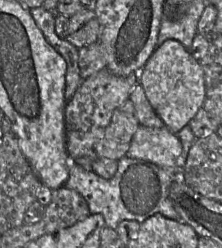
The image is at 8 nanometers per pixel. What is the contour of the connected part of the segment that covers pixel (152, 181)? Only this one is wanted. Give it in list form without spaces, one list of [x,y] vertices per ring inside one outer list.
[[[189,124],[176,133],[176,135],[182,143],[182,152],[177,158],[176,166],[174,168],[164,168],[154,163],[125,155],[117,161],[117,171],[115,175],[110,179],[105,179],[97,175],[91,169],[92,162],[97,157],[96,153],[93,153],[90,156],[84,156],[75,161],[71,161],[71,164],[69,165],[69,177],[63,187],[75,190],[81,194],[88,204],[90,213],[103,215],[105,225],[112,229],[116,229],[119,223],[123,220],[137,220],[141,223],[156,213],[160,213],[169,219],[182,222],[181,217],[176,212],[169,197],[169,187],[177,178],[181,178],[188,152],[195,142],[196,137]]]

